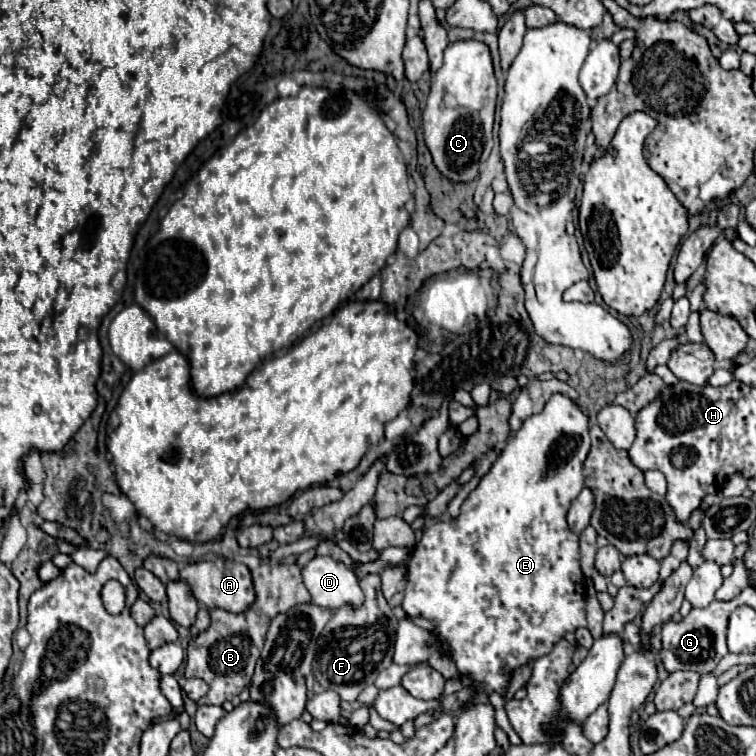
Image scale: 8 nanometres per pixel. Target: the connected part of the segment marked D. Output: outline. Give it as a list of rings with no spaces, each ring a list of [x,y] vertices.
[[[315,556],[303,566],[303,582],[311,594],[313,604],[337,610],[345,604],[359,608],[365,600],[357,576],[331,556]]]

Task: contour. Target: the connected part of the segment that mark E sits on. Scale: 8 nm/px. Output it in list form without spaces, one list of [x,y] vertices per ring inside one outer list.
[[[555,394],[545,404],[543,412],[527,418],[521,426],[521,430],[507,442],[505,450],[499,454],[499,458],[493,462],[491,470],[481,478],[479,486],[465,498],[461,504],[461,512],[457,518],[447,522],[433,522],[423,530],[421,540],[417,542],[417,548],[413,550],[409,562],[407,562],[407,586],[405,596],[401,602],[401,608],[409,618],[427,618],[433,622],[433,634],[443,638],[449,646],[449,658],[455,662],[457,672],[461,676],[469,676],[471,680],[479,682],[483,686],[483,692],[489,696],[493,692],[505,696],[509,688],[509,680],[513,670],[519,666],[525,666],[545,654],[551,652],[551,648],[565,636],[565,632],[575,632],[581,626],[587,626],[585,618],[585,596],[583,596],[583,574],[579,568],[579,536],[569,528],[567,524],[567,510],[571,502],[579,496],[583,484],[583,472],[581,466],[589,452],[589,418],[587,414],[573,402],[571,398],[563,394]]]

